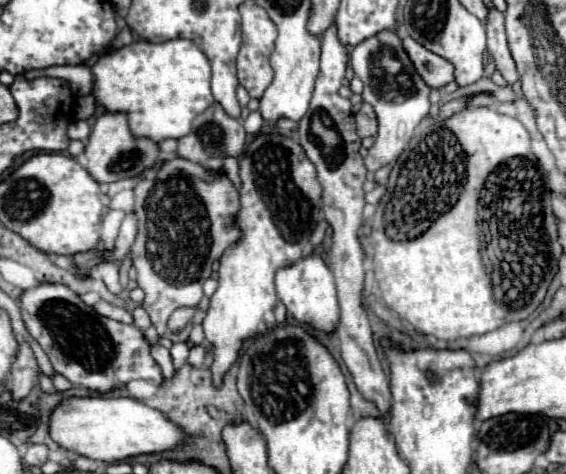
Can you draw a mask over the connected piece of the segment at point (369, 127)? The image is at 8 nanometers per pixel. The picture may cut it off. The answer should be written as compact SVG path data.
M363 103L361 109L355 115L355 121L357 121L357 135L361 139L363 137L375 137L375 133L377 133L377 117L375 117L375 111L371 109L371 105Z

